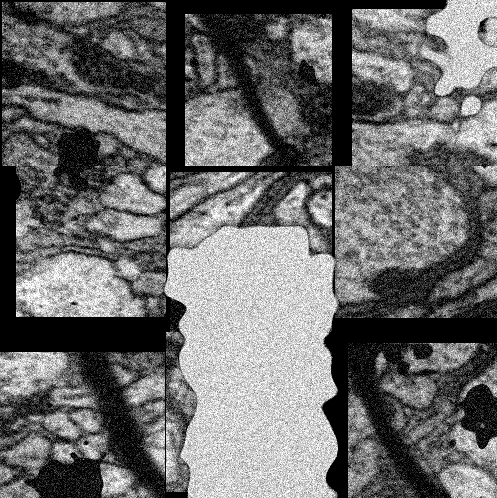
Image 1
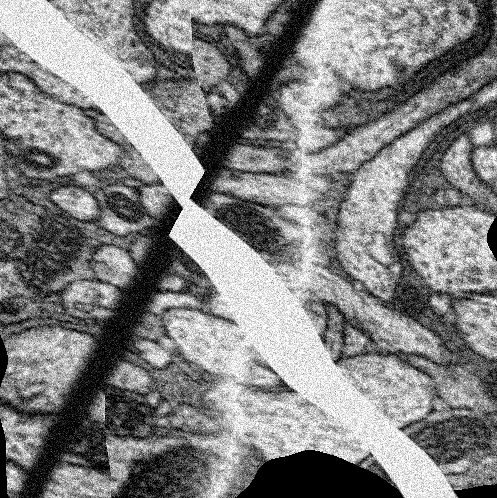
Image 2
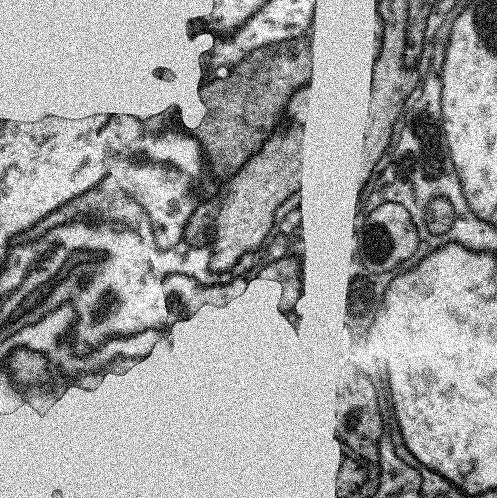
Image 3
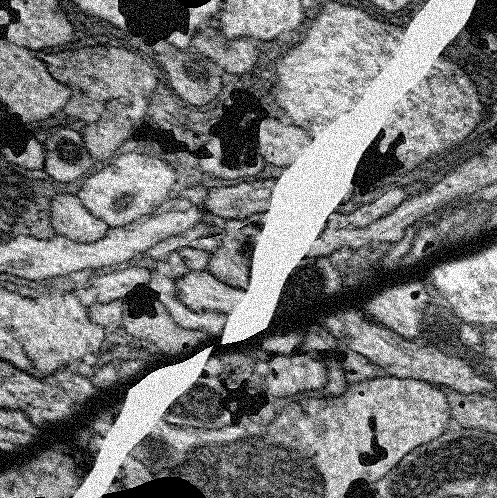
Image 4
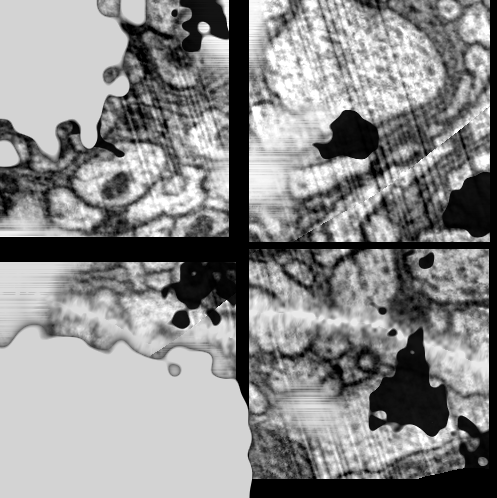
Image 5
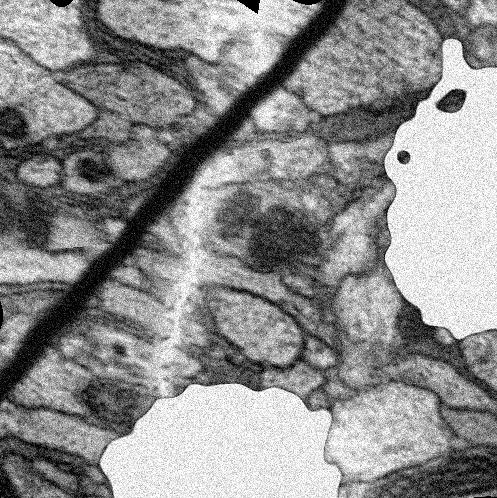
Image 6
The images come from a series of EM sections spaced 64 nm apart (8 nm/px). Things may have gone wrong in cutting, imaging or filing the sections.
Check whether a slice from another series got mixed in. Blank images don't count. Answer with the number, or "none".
3

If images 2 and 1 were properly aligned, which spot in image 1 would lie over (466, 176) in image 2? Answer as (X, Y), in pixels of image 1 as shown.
(298, 219)

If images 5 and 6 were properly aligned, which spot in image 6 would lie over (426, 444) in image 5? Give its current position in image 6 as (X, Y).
(418, 455)

